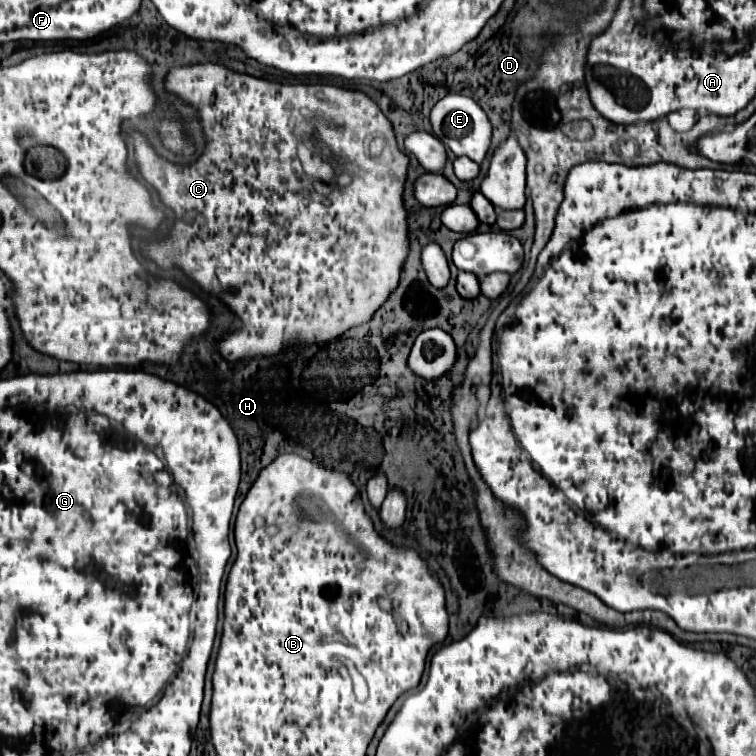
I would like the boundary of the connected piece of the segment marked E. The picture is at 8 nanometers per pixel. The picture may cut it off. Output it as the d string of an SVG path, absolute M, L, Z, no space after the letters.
M448 95L436 103L436 107L430 113L430 123L434 129L434 135L456 155L466 155L476 163L482 163L492 139L492 123L482 111L480 105L474 103L474 99L464 95Z

